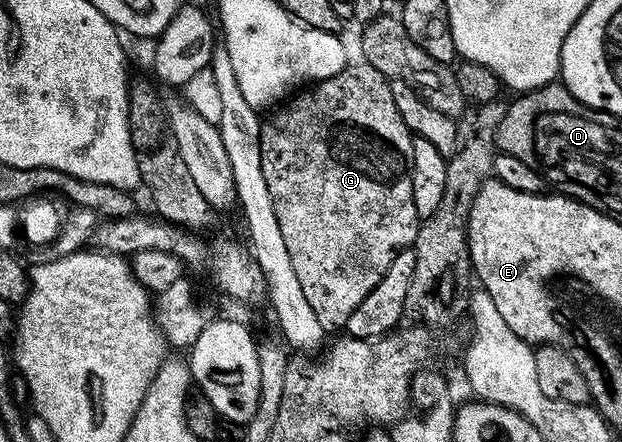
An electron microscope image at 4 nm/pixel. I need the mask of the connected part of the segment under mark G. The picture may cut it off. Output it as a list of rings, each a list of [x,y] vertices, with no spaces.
[[[347,63],[332,78],[311,83],[274,110],[279,112],[271,111],[271,116],[261,121],[260,161],[281,237],[288,246],[297,281],[326,330],[345,329],[352,310],[388,274],[396,254],[413,245],[420,223],[416,202],[412,202],[410,159],[414,136],[400,118],[396,102],[392,102],[390,80],[371,64],[357,63]]]

